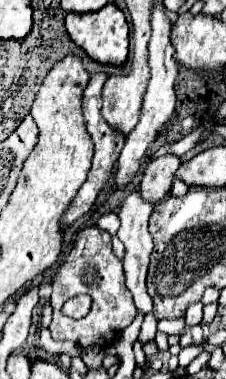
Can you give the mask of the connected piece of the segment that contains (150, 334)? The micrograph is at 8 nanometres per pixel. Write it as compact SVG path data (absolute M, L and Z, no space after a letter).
M146 314L144 324L142 324L142 330L140 330L140 338L138 338L142 344L154 340L154 334L156 334L156 322L158 322L158 320L154 318L154 314Z

